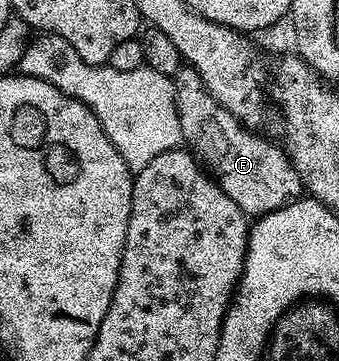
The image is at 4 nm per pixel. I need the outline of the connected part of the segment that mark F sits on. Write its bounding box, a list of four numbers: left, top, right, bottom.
[172,66,302,218]

